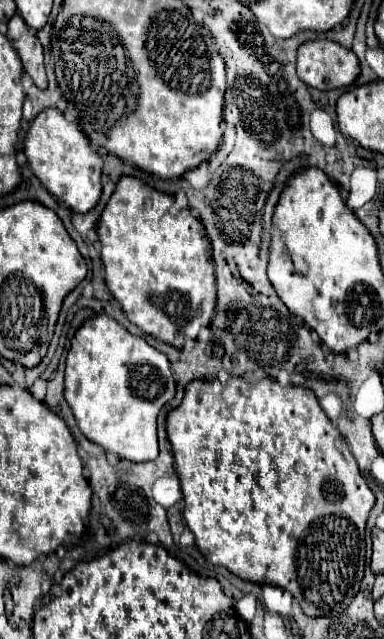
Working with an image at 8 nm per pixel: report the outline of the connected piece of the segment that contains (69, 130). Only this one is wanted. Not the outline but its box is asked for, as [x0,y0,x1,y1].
[24,108,102,212]

